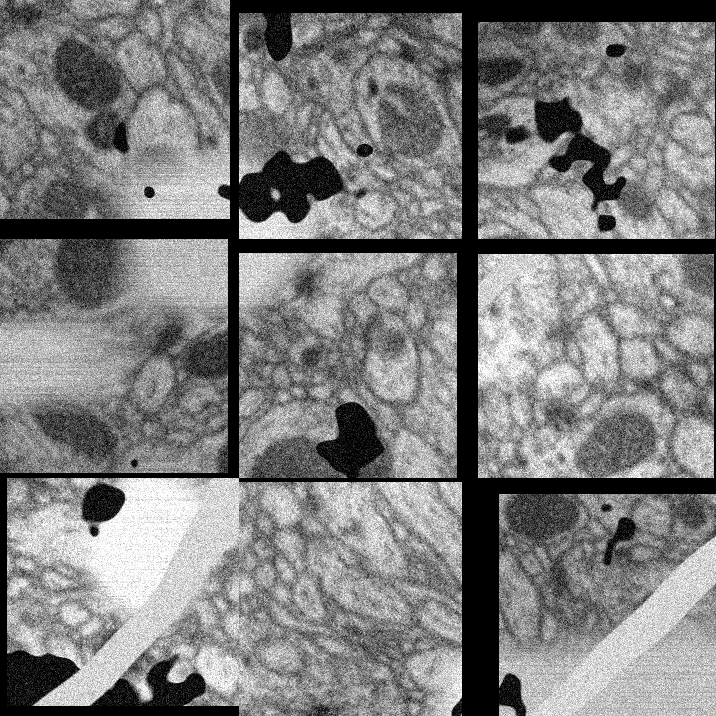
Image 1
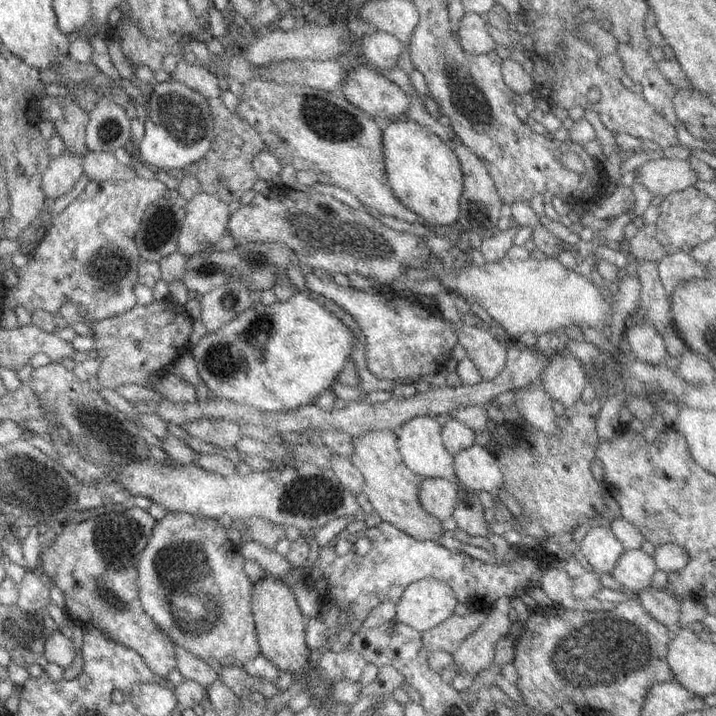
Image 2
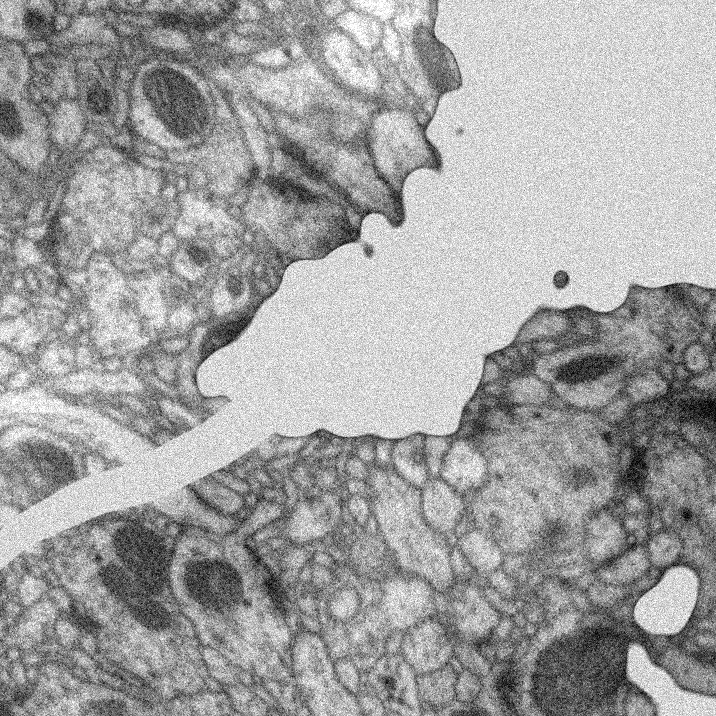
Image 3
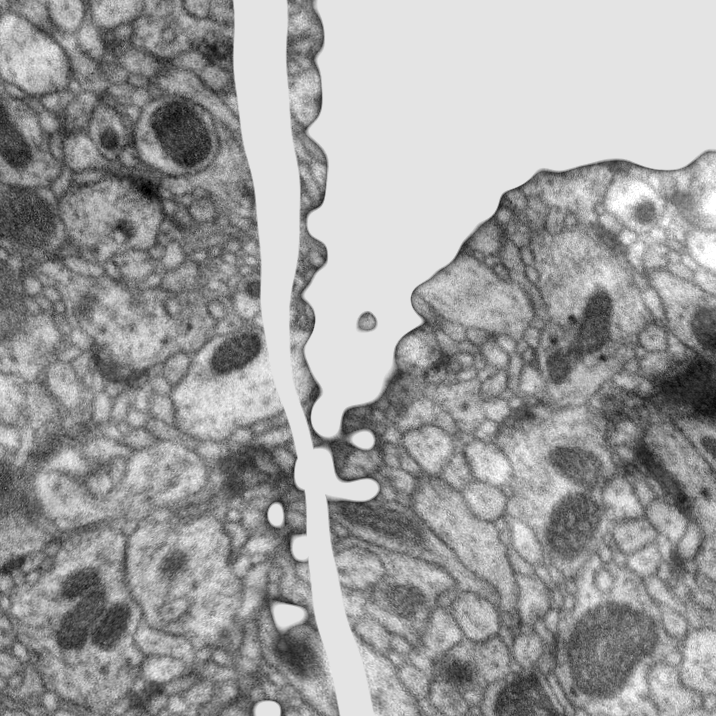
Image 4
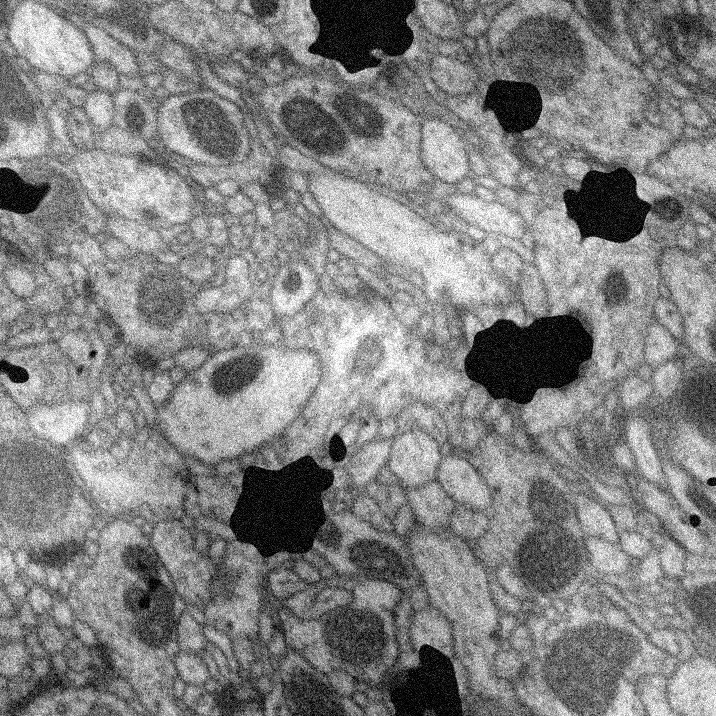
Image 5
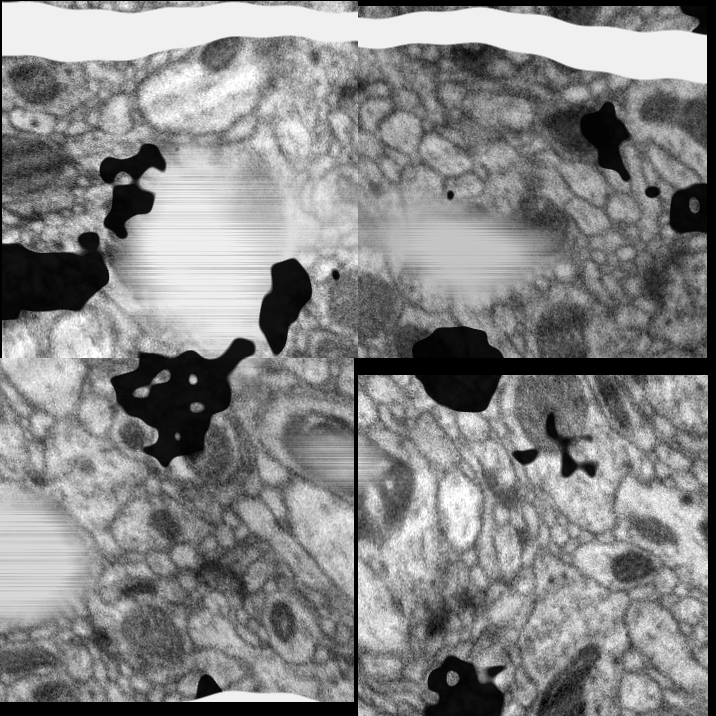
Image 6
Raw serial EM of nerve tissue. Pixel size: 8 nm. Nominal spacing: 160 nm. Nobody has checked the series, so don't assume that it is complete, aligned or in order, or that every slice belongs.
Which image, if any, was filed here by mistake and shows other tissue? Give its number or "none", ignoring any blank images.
none

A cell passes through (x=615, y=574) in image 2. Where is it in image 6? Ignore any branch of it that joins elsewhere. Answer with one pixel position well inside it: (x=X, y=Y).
(x=591, y=220)

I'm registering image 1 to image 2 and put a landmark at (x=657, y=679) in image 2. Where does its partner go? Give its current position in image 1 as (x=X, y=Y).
(x=657, y=471)

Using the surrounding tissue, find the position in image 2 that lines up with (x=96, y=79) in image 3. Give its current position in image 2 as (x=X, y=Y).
(x=116, y=106)

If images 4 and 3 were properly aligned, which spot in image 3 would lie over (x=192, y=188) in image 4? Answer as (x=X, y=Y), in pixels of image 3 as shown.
(x=189, y=164)

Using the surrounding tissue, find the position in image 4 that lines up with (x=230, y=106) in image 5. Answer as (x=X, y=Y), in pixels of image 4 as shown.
(x=205, y=111)

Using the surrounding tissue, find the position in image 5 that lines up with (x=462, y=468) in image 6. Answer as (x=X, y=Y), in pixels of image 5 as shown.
(x=446, y=116)

